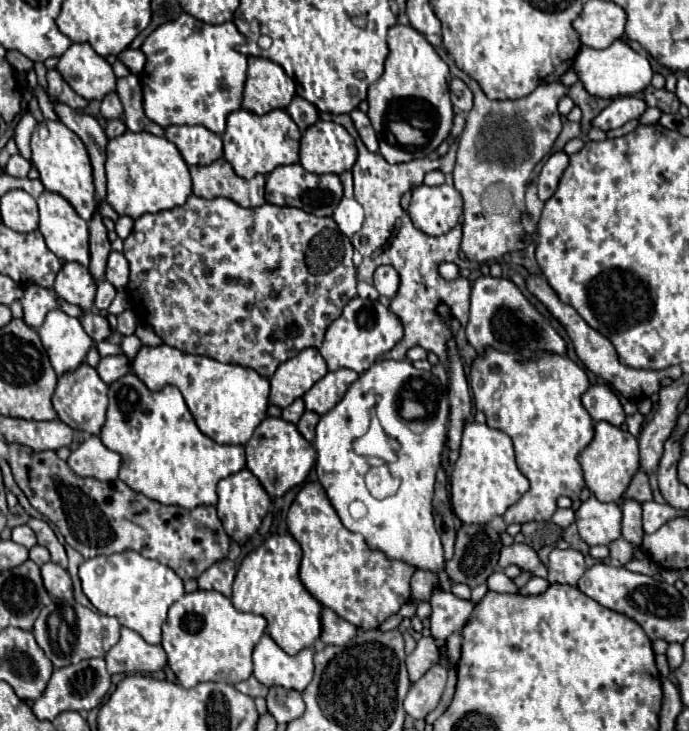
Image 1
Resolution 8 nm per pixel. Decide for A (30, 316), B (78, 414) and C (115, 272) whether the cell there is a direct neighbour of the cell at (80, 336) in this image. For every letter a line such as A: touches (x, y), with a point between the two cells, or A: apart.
A: touches (45, 317)
B: touches (71, 369)
C: apart

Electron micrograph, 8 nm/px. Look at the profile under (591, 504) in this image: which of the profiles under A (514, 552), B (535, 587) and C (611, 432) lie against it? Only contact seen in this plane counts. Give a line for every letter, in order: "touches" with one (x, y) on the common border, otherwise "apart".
A: apart
B: apart
C: touches (604, 501)

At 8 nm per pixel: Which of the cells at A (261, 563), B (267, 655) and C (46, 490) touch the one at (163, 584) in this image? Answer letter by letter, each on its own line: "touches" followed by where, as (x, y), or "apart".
A: apart
B: apart
C: touches (144, 557)

